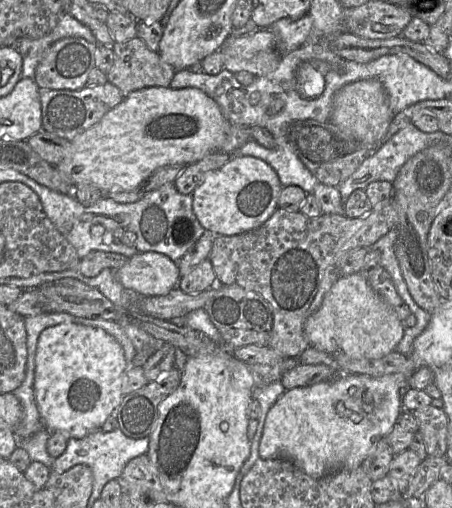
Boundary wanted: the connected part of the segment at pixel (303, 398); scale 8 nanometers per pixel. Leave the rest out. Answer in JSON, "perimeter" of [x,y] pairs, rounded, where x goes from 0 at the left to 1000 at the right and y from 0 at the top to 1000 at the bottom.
{"perimeter":[[[874,734],[843,742],[821,742],[805,736],[752,736],[748,746],[719,748],[679,762],[659,762],[631,770],[595,807],[582,854],[573,874],[573,896],[580,904],[631,904],[692,941],[712,941],[757,923],[785,923],[801,915],[832,872],[854,860],[881,831],[889,813],[889,778],[903,762],[903,740],[896,734]]]}

